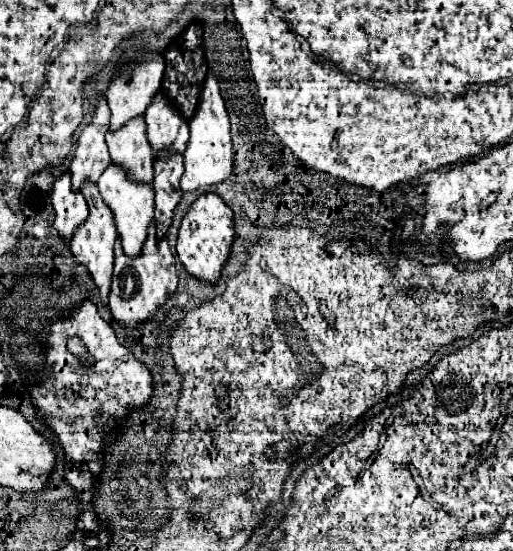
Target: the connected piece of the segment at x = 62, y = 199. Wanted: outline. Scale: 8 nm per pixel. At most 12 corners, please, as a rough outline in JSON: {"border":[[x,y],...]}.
{"border":[[71,173],[55,177],[51,203],[55,229],[71,241],[89,215]]}

